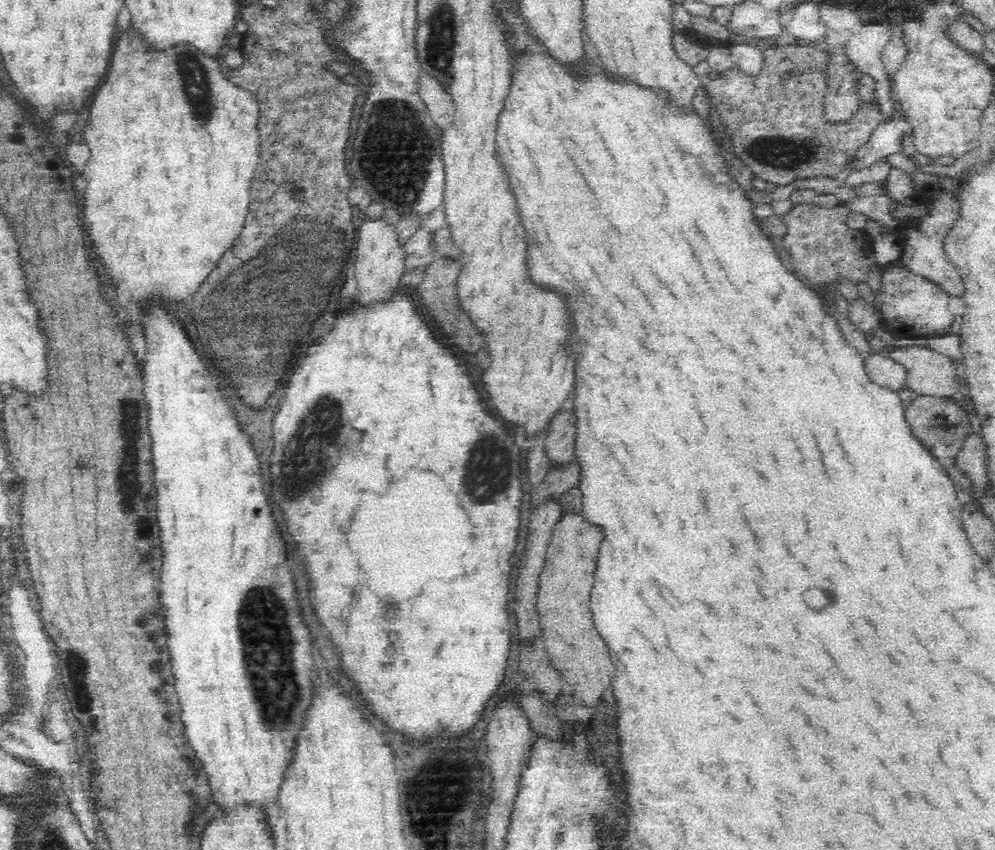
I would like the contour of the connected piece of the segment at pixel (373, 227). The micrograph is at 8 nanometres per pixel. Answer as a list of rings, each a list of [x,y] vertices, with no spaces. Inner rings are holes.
[[[381,217],[365,218],[358,230],[358,246],[356,246],[356,282],[358,295],[356,306],[374,306],[390,302],[396,288],[400,286],[404,274],[404,248],[398,245],[395,235],[395,224],[389,224]]]

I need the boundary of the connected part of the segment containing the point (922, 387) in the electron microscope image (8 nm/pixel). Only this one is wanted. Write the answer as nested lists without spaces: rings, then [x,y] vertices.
[[[908,345],[888,354],[908,371],[906,389],[918,395],[951,397],[960,390],[956,364],[935,350]]]

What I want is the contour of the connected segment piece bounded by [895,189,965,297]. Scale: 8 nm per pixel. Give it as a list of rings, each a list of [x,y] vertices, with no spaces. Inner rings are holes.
[[[933,190],[932,195],[938,195],[938,202],[929,209],[924,217],[917,218],[909,225],[902,222],[895,231],[901,237],[903,256],[898,263],[912,272],[915,276],[923,277],[927,282],[940,287],[950,297],[963,296],[965,289],[963,279],[955,265],[948,259],[945,252],[945,241],[952,226],[960,218],[960,203],[955,193]]]

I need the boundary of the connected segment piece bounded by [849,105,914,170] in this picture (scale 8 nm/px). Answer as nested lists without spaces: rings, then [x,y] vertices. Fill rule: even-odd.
[[[899,106],[887,115],[872,133],[870,140],[857,152],[857,158],[849,170],[860,170],[884,159],[890,154],[898,154],[904,148],[904,136],[913,136],[914,125],[908,121]]]

